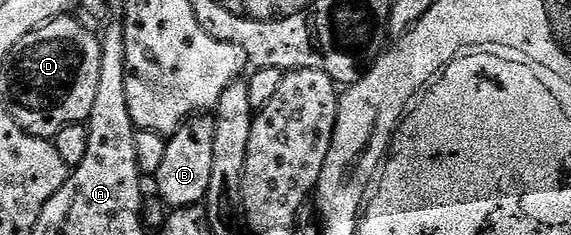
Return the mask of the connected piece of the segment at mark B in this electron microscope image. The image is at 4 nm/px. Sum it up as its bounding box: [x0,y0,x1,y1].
[154,116,216,208]

